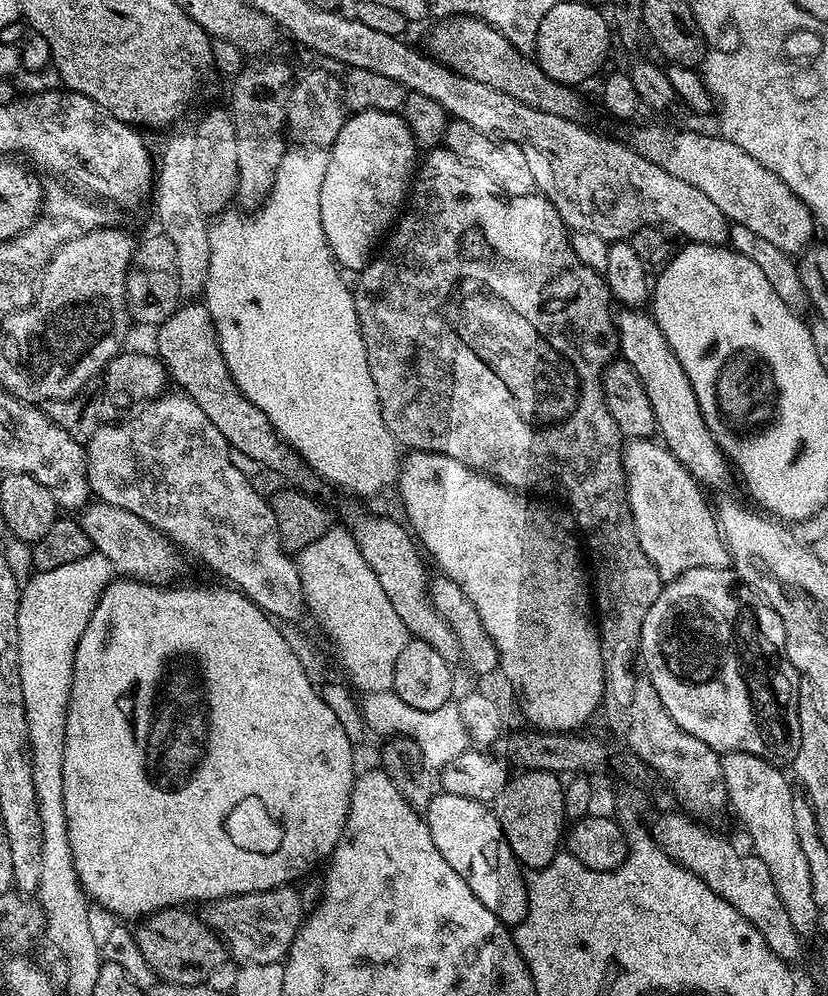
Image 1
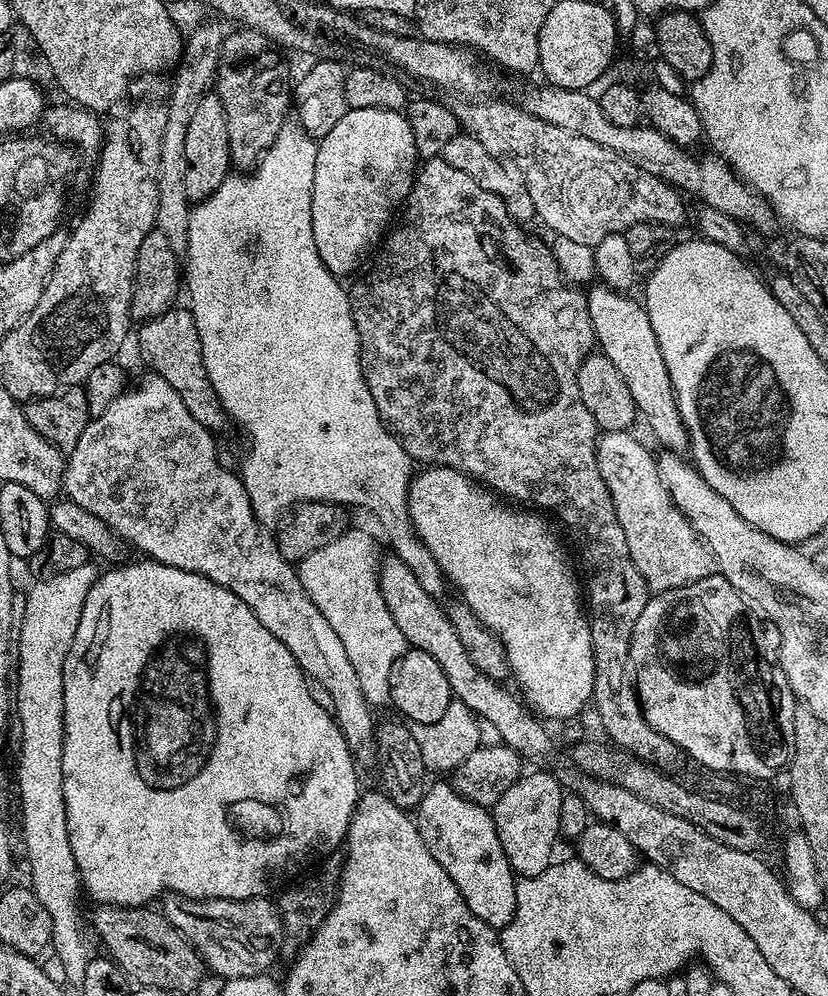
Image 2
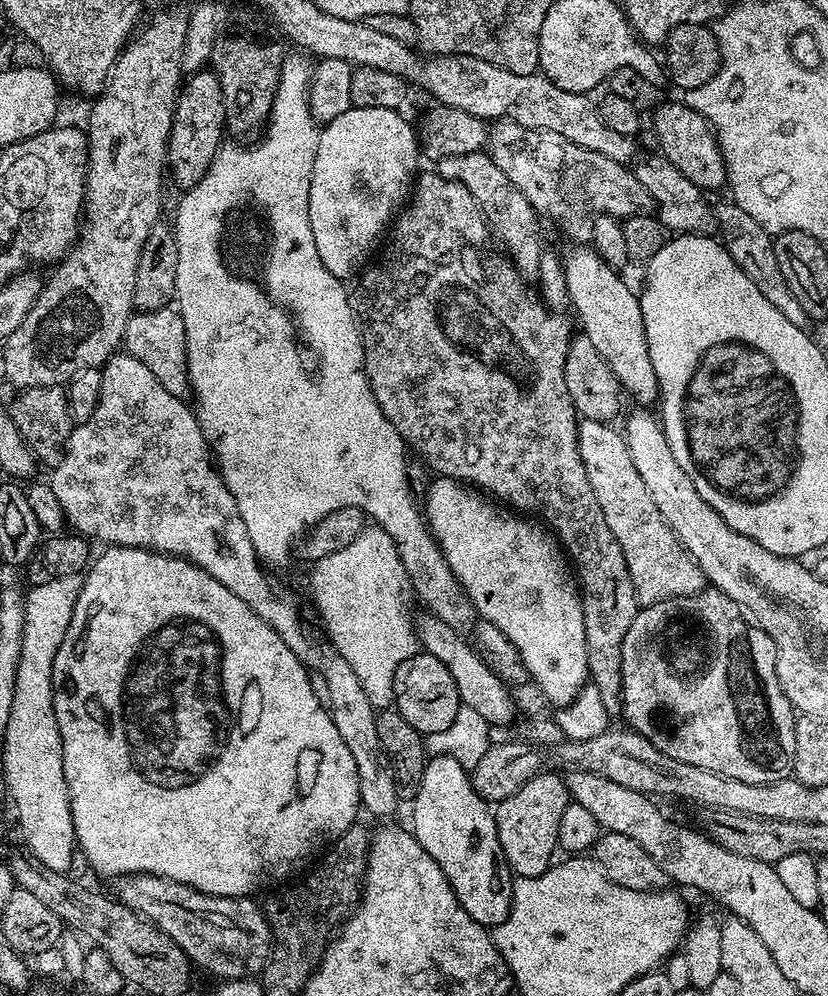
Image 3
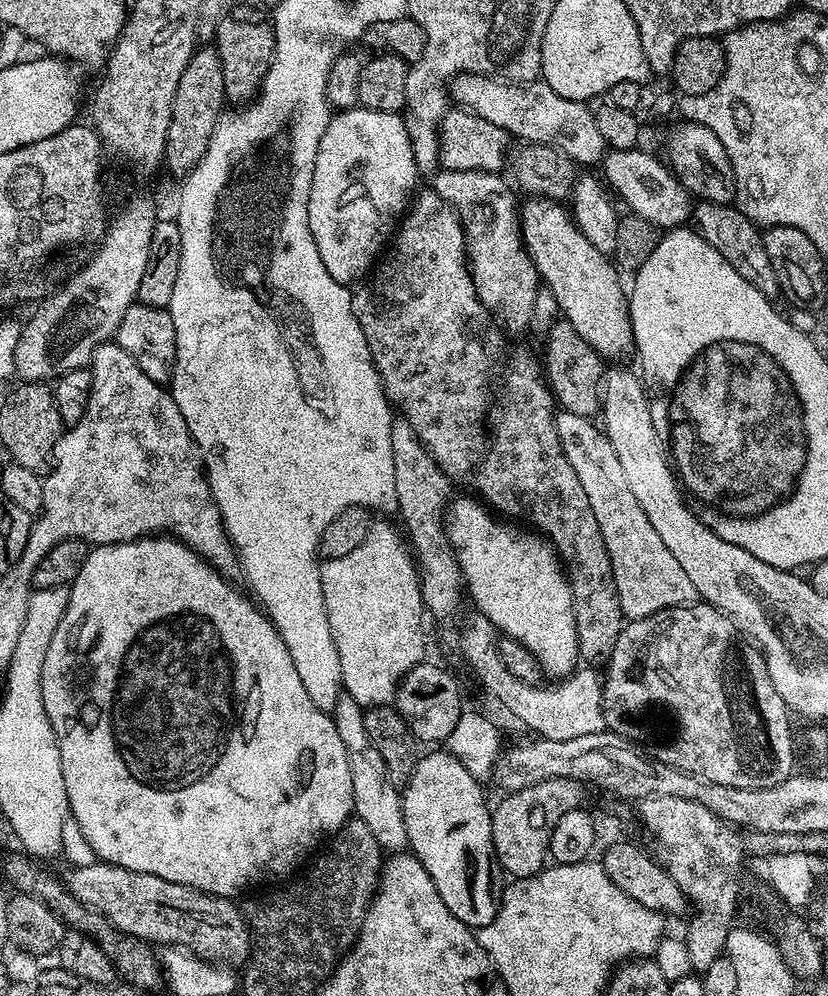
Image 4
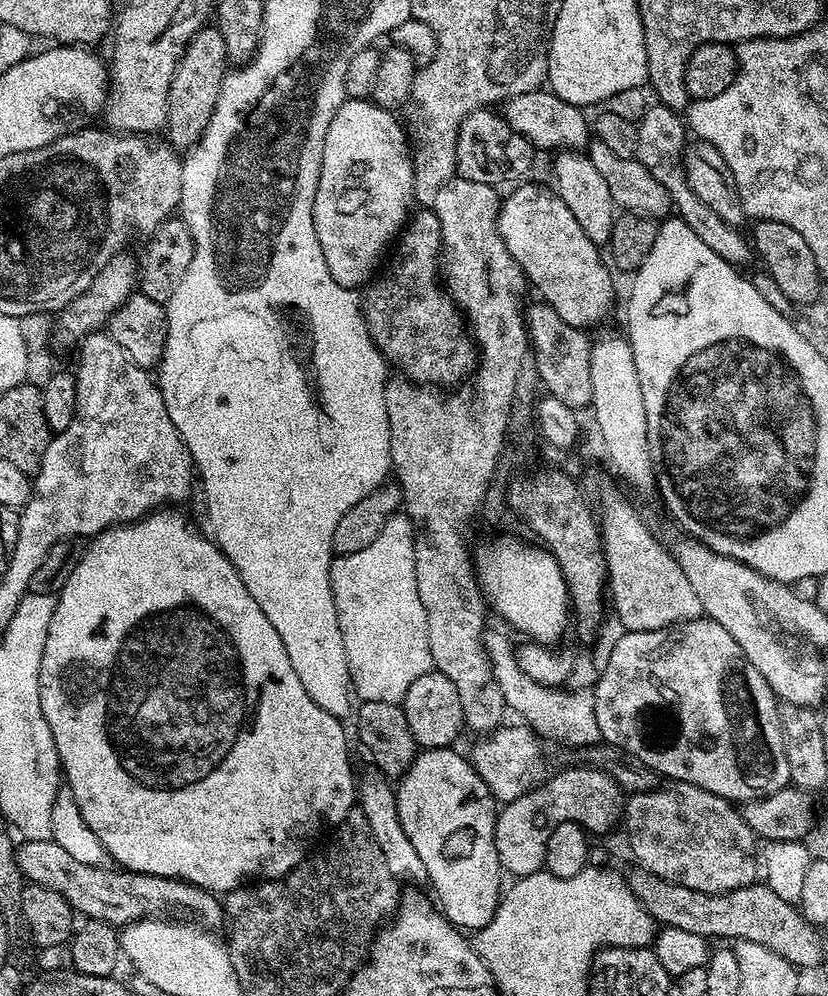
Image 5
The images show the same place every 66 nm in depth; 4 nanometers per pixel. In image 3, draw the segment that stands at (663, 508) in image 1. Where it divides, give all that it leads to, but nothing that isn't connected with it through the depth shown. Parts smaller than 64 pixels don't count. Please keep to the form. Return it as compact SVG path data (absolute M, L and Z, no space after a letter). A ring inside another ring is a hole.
M581 419L576 430L578 450L582 458L582 466L586 466L586 476L590 478L594 498L598 498L598 506L602 506L602 518L606 518L606 526L610 526L610 534L614 534L618 546L622 548L622 554L626 558L626 570L630 572L630 582L634 582L637 605L647 606L670 598L698 594L706 587L704 572L688 555L688 551L680 545L679 538L672 533L672 527L662 518L658 506L654 506L634 462L630 458L628 441L617 429L615 432L612 427L611 423L602 420Z

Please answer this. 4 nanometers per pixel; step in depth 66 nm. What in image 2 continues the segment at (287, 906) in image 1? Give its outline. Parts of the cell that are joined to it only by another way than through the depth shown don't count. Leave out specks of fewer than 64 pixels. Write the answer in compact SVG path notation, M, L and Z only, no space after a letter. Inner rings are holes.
M168 894L163 897L162 911L193 944L209 973L233 980L265 975L286 941L284 917L270 901L263 896L255 896L253 900L195 900Z

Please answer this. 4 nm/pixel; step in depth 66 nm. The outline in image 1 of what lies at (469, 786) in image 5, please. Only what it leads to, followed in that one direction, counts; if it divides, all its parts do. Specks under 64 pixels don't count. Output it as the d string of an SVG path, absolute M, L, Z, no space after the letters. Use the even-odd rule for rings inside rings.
M437 791L428 803L426 819L434 846L438 846L452 869L466 878L466 886L474 890L474 898L503 924L521 924L528 909L526 876L506 842L506 834L502 834L495 811L487 804L474 802L474 798L458 798L458 794Z

